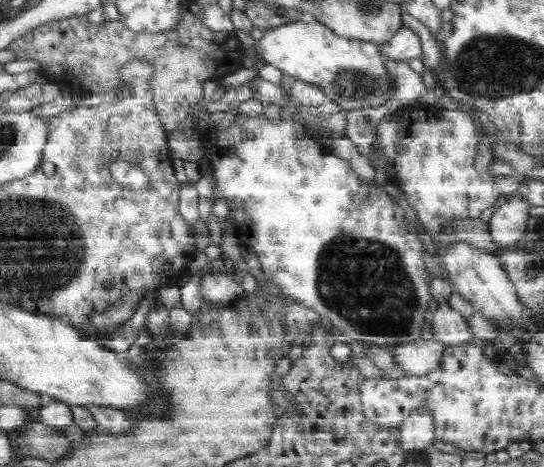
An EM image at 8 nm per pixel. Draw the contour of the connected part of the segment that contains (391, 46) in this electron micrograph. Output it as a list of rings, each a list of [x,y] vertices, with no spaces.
[[[403,21],[395,34],[391,35],[391,39],[381,45],[381,48],[384,59],[390,56],[407,62],[409,59],[419,58],[422,55],[419,35]]]

